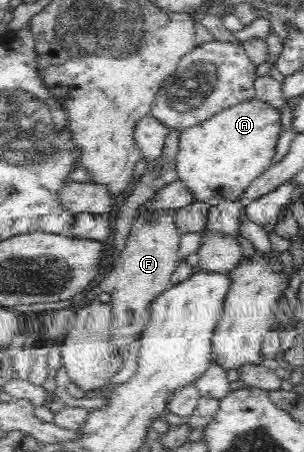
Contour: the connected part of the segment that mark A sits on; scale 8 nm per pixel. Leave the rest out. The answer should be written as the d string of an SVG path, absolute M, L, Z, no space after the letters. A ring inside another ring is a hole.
M253 96L181 131L176 173L178 179L188 184L194 201L208 202L213 206L224 200L237 201L258 177L270 169L282 133L281 108L282 105L274 106Z

